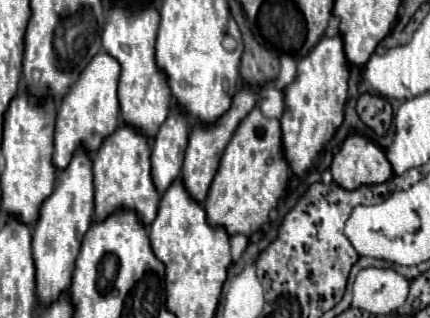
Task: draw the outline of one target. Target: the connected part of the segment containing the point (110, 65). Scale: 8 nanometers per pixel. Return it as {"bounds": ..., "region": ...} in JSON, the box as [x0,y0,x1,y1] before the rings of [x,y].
{"bounds":[53,53,119,171],"region":[[[97,53],[95,59],[83,69],[79,81],[71,91],[61,99],[57,107],[57,123],[55,123],[55,153],[53,165],[63,171],[71,163],[73,155],[83,149],[93,155],[99,151],[107,135],[115,133],[119,127],[119,101],[117,101],[117,81],[119,81],[119,63],[107,53]]]}

